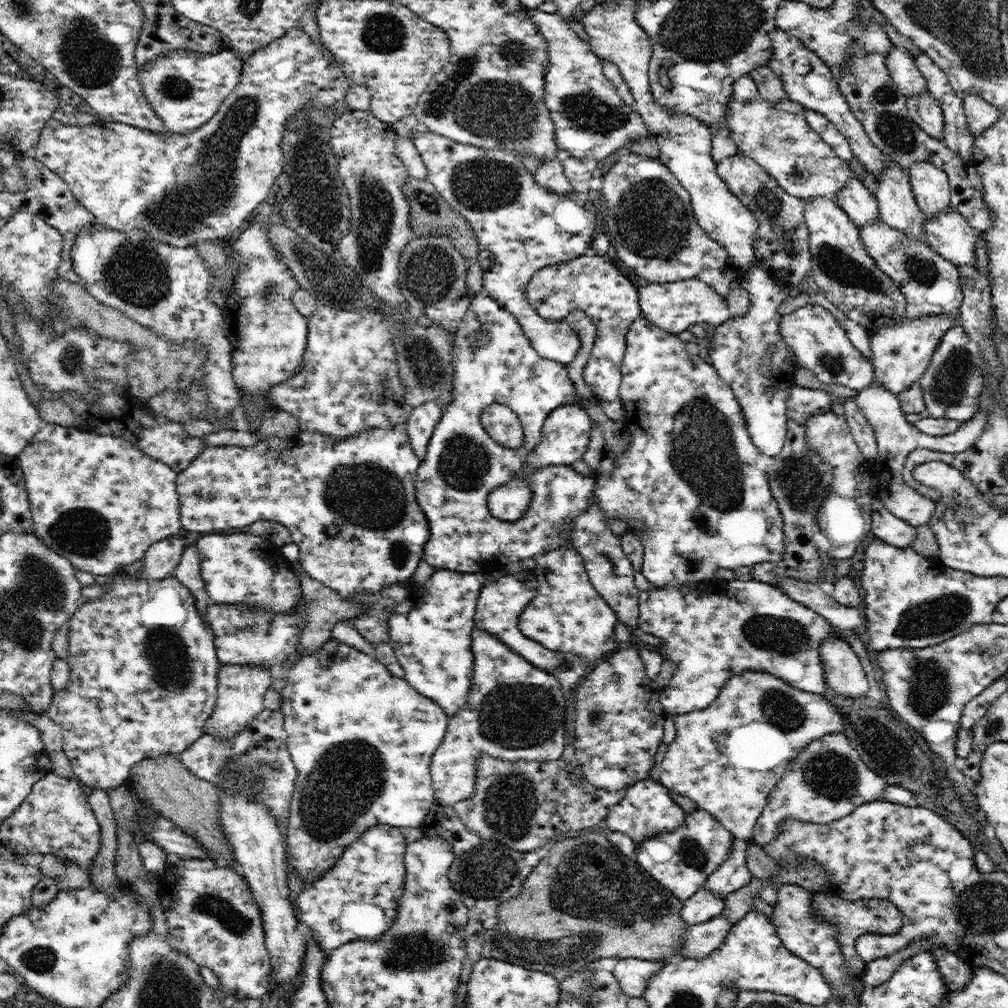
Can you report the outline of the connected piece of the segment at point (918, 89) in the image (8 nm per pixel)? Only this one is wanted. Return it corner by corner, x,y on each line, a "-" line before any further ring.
895,45
885,54
885,65
890,71
892,83
907,97
928,94
923,74
916,66
914,57
902,47

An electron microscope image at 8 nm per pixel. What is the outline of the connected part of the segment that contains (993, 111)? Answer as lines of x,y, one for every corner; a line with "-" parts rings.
964,92
962,97
966,123
976,138
980,132
986,131
999,119
1000,110
980,97
979,94

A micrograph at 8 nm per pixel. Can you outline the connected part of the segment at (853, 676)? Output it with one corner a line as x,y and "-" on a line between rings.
840,635
826,637
820,643
819,651
828,688
851,700
869,694
866,673
846,639

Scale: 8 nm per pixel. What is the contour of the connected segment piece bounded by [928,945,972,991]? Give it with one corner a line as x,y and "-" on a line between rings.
934,945
928,950
937,962
944,986
947,990
959,991
971,979
970,965
958,954
948,951
944,945

